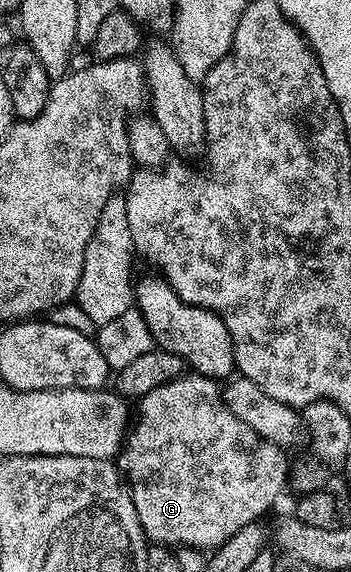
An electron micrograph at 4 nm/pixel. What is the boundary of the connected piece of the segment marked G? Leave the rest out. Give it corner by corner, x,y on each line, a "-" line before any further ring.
181,376
175,381
170,381
149,391
144,397
138,398
139,414
136,417
134,414
133,424
124,440
123,448
117,454
117,468
122,473
127,488
131,491
133,507
137,511
137,519
143,528
143,536
147,538
148,542
168,547
214,551
247,524
253,524
265,518
263,516
274,507
275,500
283,493
283,488
289,485
289,477
287,481
288,454
284,450
278,449
273,443
266,441
261,435
257,435
257,431
253,431
253,427
249,427
249,423
245,423
241,419
237,419
237,415
233,415
233,411
229,411
220,400
221,389
220,386
215,386
218,384
214,380
196,380
194,376
191,376
192,378
190,376

